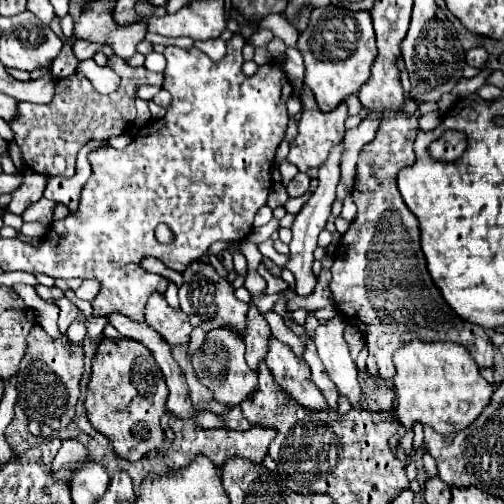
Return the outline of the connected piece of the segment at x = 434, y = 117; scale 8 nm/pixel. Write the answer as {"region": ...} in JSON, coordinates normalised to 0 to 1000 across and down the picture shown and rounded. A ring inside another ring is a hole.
{"region":[[[853,222],[833,230],[833,258],[857,258],[873,246],[873,222]]]}

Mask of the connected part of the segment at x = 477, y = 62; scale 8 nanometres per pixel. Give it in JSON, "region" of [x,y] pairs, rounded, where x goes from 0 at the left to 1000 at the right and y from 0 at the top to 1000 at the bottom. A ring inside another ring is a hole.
{"region":[[[937,95],[925,103],[925,123],[940,135],[956,135],[968,119],[968,103],[960,95]]]}

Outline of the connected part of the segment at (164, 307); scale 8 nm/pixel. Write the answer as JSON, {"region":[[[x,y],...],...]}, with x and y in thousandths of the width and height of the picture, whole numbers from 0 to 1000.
{"region":[[[306,579],[290,603],[290,639],[317,659],[317,667],[337,683],[369,683],[377,675],[381,643],[361,615],[341,611],[321,579]]]}

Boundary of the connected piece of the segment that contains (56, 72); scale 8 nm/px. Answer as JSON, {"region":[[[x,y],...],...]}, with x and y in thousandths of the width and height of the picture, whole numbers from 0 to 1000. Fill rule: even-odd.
{"region":[[[127,87],[115,113],[105,121],[101,147],[113,155],[129,155],[151,143],[157,119],[149,113],[139,87]]]}

